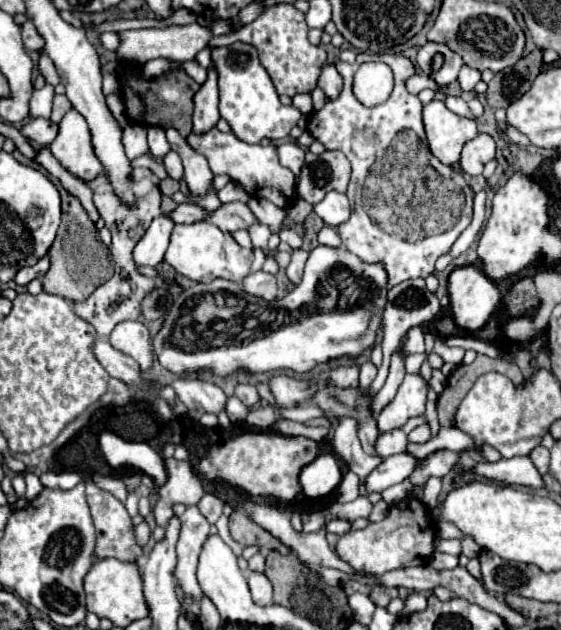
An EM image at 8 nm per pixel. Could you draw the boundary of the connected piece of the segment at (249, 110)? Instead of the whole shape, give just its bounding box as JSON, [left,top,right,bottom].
[211,42,301,144]

